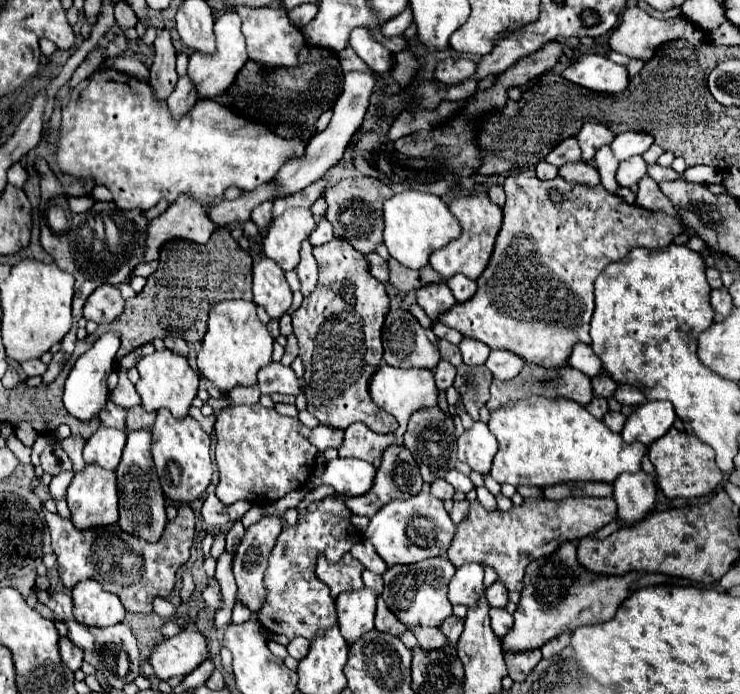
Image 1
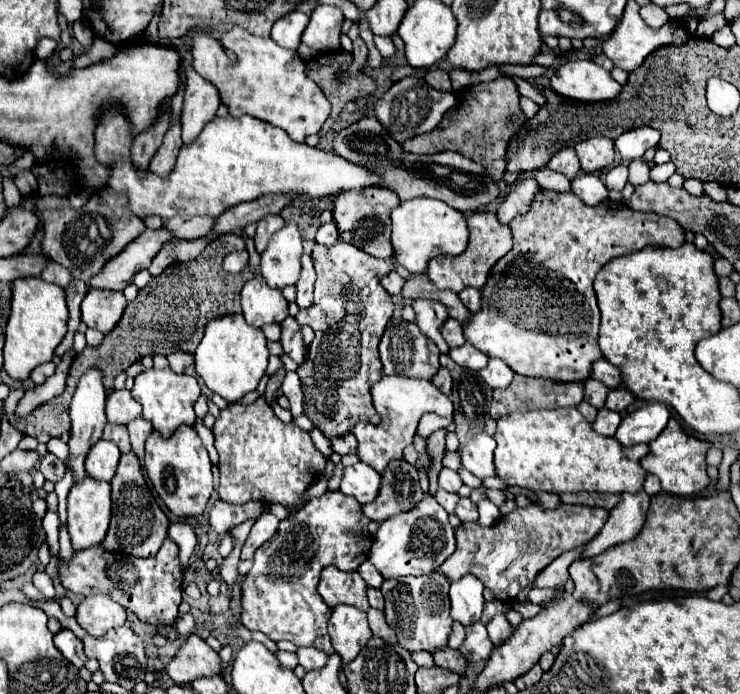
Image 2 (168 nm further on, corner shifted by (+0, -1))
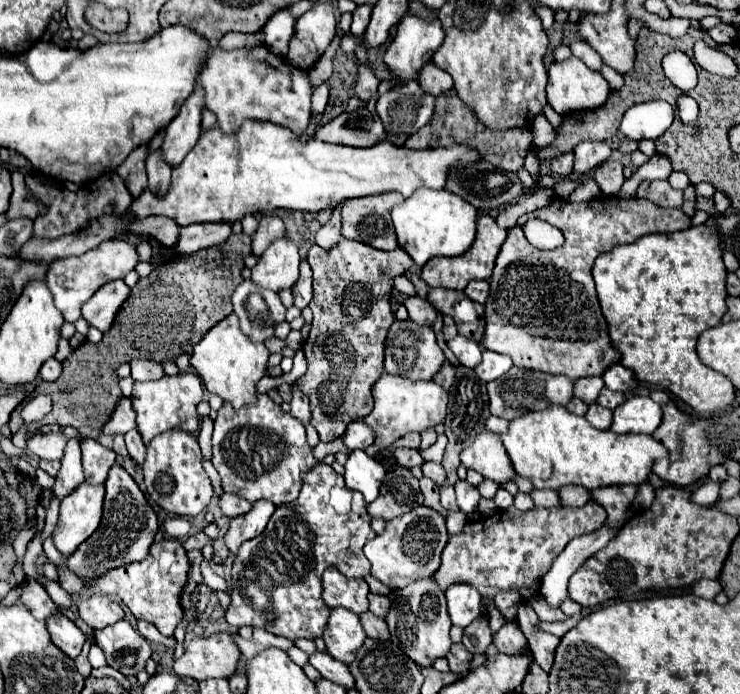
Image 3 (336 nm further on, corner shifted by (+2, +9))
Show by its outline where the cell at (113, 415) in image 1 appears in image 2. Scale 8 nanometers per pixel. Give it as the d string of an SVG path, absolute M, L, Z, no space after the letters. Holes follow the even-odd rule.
M108 423L108 425L104 427L104 435L102 435L102 437L114 441L114 443L120 447L122 453L128 453L128 449L130 449L130 439L128 439L128 429L126 429L126 427L120 427L118 423Z

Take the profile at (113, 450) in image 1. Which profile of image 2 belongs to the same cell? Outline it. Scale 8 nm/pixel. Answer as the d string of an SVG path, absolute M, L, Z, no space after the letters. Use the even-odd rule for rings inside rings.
M100 439L86 455L86 473L92 479L100 479L100 481L110 481L116 473L116 465L120 459L120 451L116 447L116 443Z

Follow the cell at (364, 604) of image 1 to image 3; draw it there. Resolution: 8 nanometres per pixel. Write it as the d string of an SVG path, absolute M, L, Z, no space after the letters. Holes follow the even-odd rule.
M336 607L330 613L330 619L328 619L328 625L324 629L322 639L326 643L328 655L350 665L354 661L358 647L362 647L366 633L360 625L358 615L348 613L348 609Z

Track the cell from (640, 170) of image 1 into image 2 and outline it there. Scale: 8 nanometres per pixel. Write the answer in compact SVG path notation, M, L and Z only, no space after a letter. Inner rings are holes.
M618 165L606 175L606 187L608 189L622 191L626 183L628 183L628 167L626 165Z

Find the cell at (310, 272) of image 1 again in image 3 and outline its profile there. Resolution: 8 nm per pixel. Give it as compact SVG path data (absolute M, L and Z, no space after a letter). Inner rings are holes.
M308 261L300 263L300 279L292 287L292 293L294 293L294 305L298 309L308 307L308 303L312 301L312 269L310 269Z

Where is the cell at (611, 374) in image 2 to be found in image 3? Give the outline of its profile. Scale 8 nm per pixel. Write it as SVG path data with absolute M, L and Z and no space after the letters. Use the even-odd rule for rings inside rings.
M620 363L612 365L612 367L602 375L602 379L604 379L604 383L606 383L606 387L608 387L610 391L626 393L626 391L632 391L632 389L638 387L638 381L634 379L632 371L626 369L626 367L622 367Z

